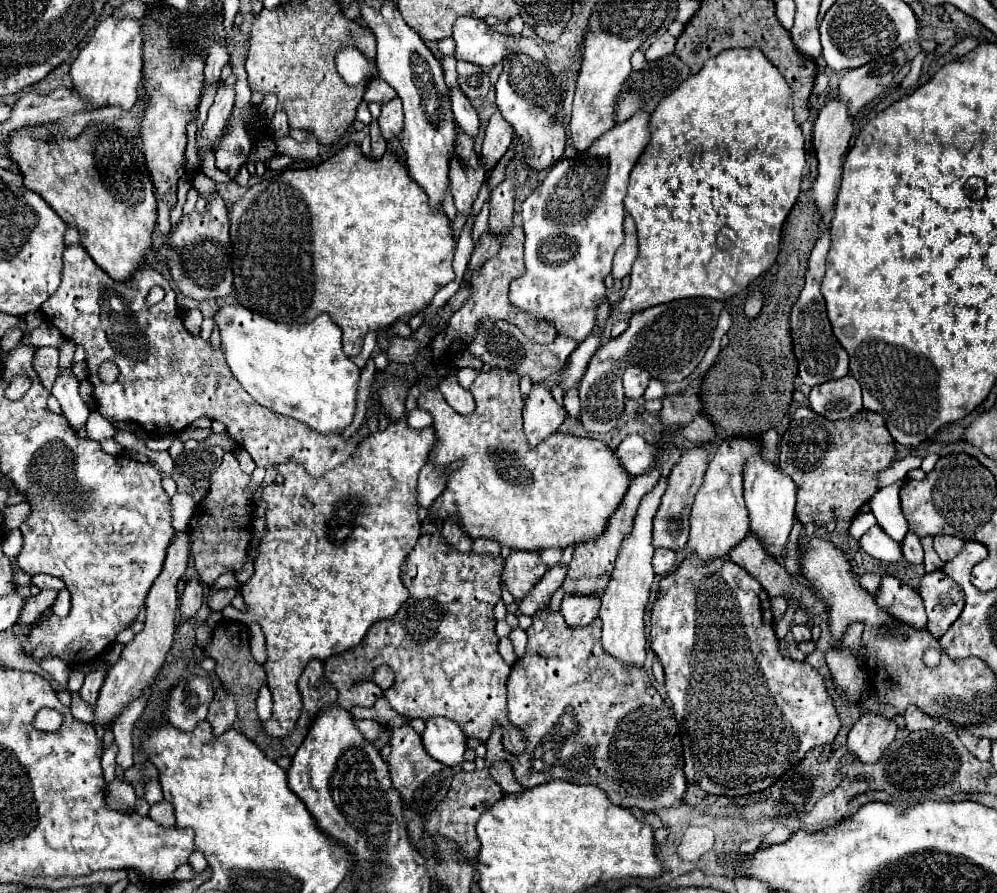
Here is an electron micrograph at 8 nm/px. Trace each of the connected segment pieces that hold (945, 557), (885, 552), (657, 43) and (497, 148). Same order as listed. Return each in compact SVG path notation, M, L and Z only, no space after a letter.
M935 535L933 539L933 547L937 551L937 555L941 557L941 561L951 561L951 557L955 557L955 553L959 553L959 549L963 549L965 541L959 537L949 537L949 535Z
M873 525L861 539L859 539L859 547L869 553L873 559L879 561L899 561L903 557L901 553L901 543L893 541L879 525Z
M661 33L661 35L645 49L645 59L647 59L647 61L661 59L661 57L673 53L673 47L675 47L675 37L671 37L669 33Z
M495 111L485 131L485 141L483 141L483 151L481 151L483 165L487 169L493 167L505 155L511 141L513 141L513 127L501 117L499 111Z

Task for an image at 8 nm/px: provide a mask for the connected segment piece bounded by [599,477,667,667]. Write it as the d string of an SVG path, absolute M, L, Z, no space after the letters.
M661 477L659 483L653 487L653 491L649 491L639 509L637 509L637 517L635 517L635 525L631 535L627 537L627 541L623 541L623 547L619 551L617 563L615 563L615 571L611 575L611 581L601 597L601 609L599 609L599 619L603 621L603 649L607 655L615 657L617 661L629 665L629 667L643 667L645 663L645 607L649 601L649 591L651 591L651 583L653 583L653 567L651 567L651 559L653 559L653 547L651 547L651 523L653 517L657 513L657 507L661 503L661 497L665 493L667 487L667 477Z

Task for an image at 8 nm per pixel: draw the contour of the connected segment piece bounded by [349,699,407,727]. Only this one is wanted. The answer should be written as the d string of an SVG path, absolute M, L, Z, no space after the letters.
M379 699L371 709L363 709L363 707L353 707L349 709L349 713L353 713L353 719L375 719L379 723L385 723L389 727L399 727L403 723L407 723L407 719L403 719L401 715L397 715L389 703L385 699Z

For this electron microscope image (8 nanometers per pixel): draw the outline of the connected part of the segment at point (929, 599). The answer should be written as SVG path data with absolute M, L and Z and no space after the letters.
M935 571L921 579L919 593L927 609L927 629L933 637L941 639L963 611L963 589L943 571Z

